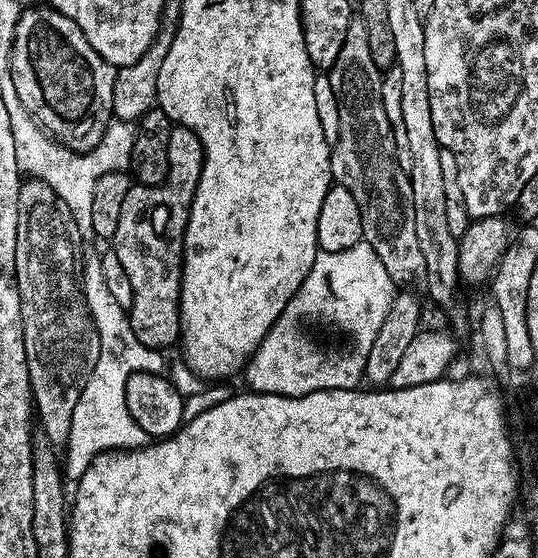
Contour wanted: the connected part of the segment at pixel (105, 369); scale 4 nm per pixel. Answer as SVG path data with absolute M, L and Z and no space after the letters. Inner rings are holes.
M98 256L86 258L83 267L83 290L91 313L95 316L95 326L101 339L101 355L85 391L81 391L81 399L77 399L77 407L73 407L73 423L69 427L69 439L65 446L65 473L71 479L85 475L93 459L97 459L102 453L141 449L148 444L147 433L141 431L141 427L137 427L137 423L133 423L129 415L129 407L125 403L125 387L135 373L164 372L164 354L158 349L145 347L145 343L141 343L141 339L133 335L128 310L123 309L117 299L113 299L105 283L102 260ZM115 317L119 320L119 349L111 350L111 332L115 329Z

